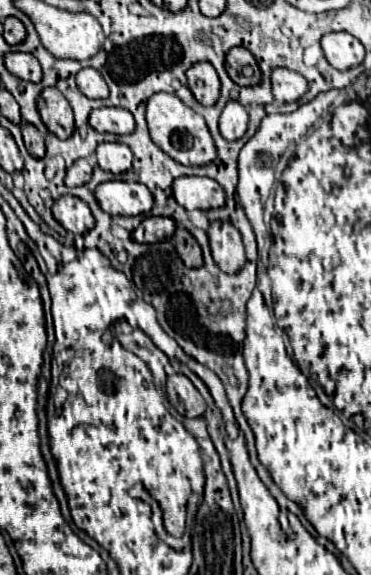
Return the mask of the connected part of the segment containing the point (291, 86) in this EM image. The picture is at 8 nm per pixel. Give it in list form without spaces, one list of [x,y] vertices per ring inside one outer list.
[[[278,68],[272,72],[272,92],[278,102],[296,102],[308,92],[308,82],[294,70]]]

